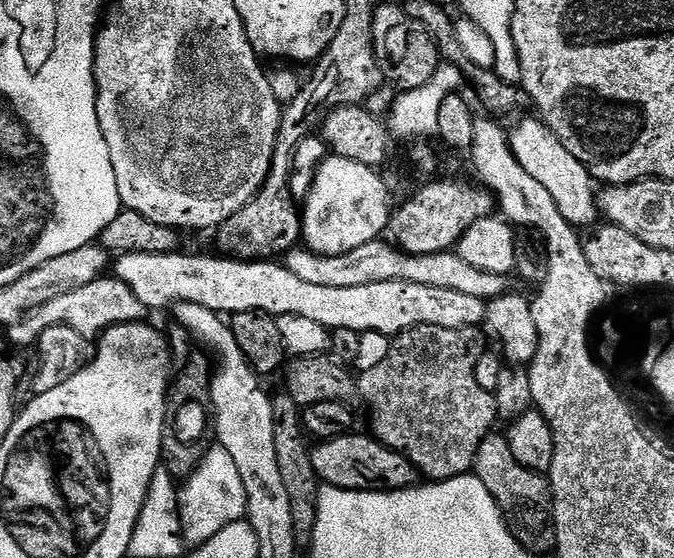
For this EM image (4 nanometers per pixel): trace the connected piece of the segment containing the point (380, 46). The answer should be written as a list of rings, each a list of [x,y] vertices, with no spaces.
[[[384,2],[376,9],[372,19],[372,45],[376,51],[376,64],[380,67],[381,77],[400,92],[426,86],[442,62],[438,46],[426,26],[410,18],[410,14],[406,14],[399,3]]]

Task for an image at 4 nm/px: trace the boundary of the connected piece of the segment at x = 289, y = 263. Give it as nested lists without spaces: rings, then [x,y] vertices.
[[[383,239],[371,240],[366,242],[366,246],[358,246],[358,250],[333,256],[314,252],[307,246],[297,246],[283,257],[282,263],[290,270],[290,274],[314,286],[366,286],[370,282],[401,280],[420,286],[434,286],[438,290],[458,290],[458,294],[470,294],[485,302],[505,295],[510,282],[508,276],[490,274],[486,270],[478,270],[478,266],[470,266],[470,262],[463,260],[455,251],[411,256]]]

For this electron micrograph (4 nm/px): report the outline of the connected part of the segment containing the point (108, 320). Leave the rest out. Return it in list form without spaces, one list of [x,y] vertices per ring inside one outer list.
[[[105,274],[90,282],[90,286],[78,286],[78,290],[70,290],[70,294],[58,294],[58,298],[42,302],[42,306],[30,310],[17,324],[7,329],[6,336],[10,343],[20,348],[28,348],[31,344],[33,347],[39,341],[42,330],[50,330],[50,326],[70,326],[70,330],[78,330],[78,334],[96,338],[118,324],[139,324],[145,319],[144,315],[146,309],[138,300],[138,294],[134,294],[126,282]]]

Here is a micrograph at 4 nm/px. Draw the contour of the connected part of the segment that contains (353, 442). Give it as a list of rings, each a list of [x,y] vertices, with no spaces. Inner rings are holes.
[[[371,434],[356,435],[322,440],[311,449],[317,480],[330,488],[345,488],[355,492],[397,492],[403,488],[417,487],[418,473],[410,458],[398,454],[398,450],[390,450],[390,446]]]

